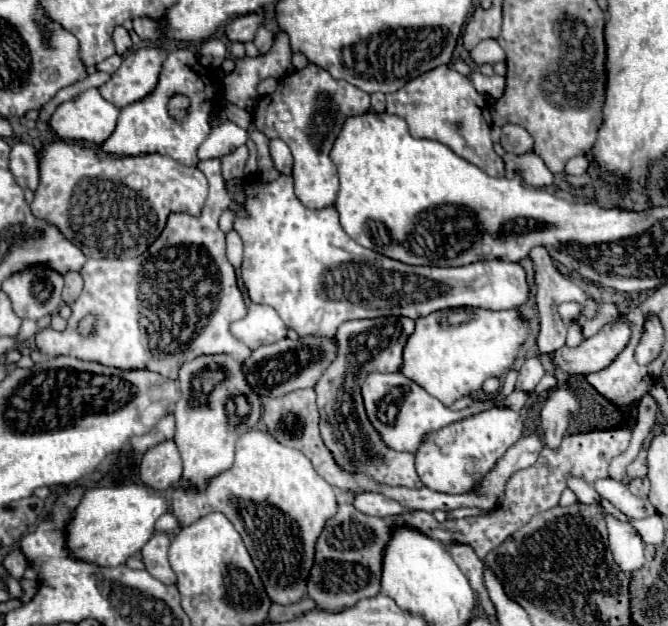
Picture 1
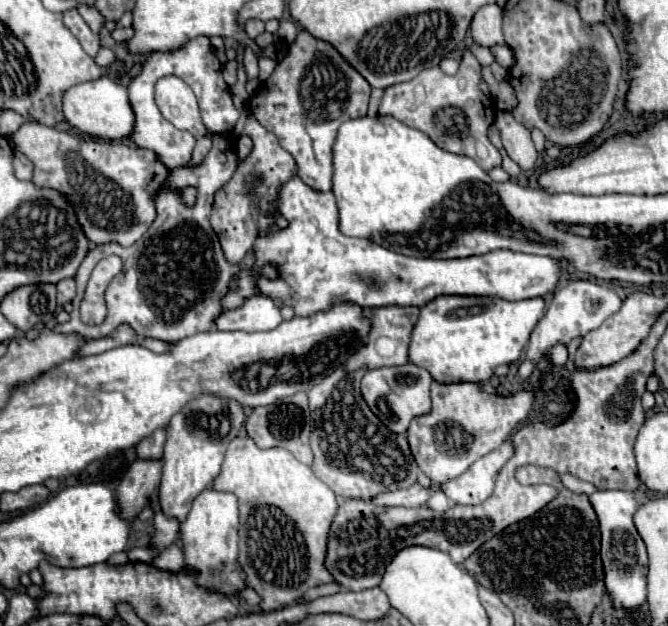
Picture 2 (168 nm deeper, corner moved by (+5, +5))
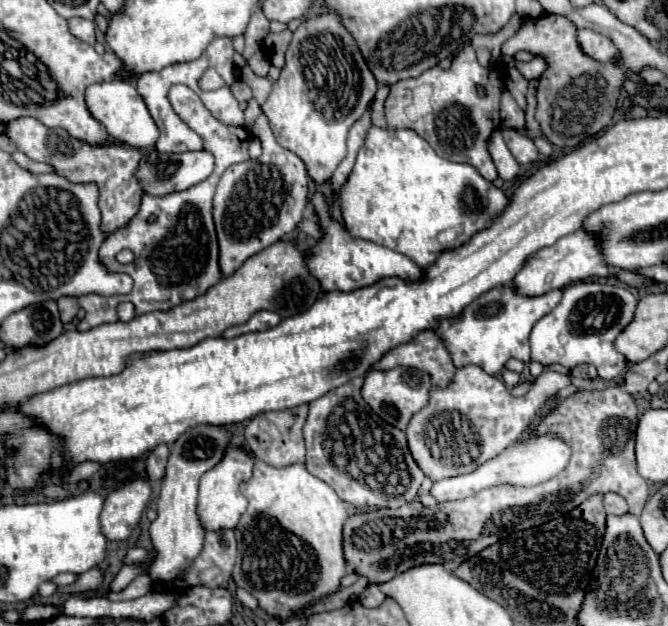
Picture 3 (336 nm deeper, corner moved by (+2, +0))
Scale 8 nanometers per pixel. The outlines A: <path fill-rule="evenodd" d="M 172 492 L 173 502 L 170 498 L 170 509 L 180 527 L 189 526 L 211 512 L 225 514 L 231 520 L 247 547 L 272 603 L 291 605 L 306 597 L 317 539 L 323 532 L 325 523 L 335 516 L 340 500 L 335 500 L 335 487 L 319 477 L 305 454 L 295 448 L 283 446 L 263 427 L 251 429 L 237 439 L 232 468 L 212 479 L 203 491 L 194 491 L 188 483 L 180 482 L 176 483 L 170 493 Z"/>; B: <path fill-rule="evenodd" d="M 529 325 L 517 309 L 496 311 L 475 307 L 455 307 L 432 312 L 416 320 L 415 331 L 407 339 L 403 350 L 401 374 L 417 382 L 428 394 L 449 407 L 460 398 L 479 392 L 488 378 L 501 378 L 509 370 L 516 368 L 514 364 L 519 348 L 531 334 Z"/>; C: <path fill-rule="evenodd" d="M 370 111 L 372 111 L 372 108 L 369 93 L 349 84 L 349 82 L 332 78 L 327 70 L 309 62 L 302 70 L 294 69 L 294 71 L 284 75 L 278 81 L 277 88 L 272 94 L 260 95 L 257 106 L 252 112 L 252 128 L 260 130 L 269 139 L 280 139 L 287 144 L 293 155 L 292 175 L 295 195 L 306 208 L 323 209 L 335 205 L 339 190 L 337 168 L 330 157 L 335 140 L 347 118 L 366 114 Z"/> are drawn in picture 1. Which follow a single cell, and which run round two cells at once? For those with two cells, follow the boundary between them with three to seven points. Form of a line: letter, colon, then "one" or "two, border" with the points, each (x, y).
A: one
B: one
C: one

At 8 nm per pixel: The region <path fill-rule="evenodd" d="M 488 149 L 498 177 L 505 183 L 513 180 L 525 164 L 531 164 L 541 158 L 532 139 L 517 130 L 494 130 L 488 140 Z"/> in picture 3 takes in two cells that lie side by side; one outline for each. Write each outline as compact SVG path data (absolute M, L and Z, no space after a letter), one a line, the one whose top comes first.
M501 128L492 132L488 140L488 149L497 168L498 177L504 180L505 183L509 183L509 180L513 180L519 174L522 166L517 163L516 158L511 154Z
M502 128L501 132L502 135L504 135L504 140L506 141L511 154L516 158L517 163L520 164L520 166L525 167L525 164L531 164L531 162L535 162L537 158L541 158L532 139L527 137L524 132Z

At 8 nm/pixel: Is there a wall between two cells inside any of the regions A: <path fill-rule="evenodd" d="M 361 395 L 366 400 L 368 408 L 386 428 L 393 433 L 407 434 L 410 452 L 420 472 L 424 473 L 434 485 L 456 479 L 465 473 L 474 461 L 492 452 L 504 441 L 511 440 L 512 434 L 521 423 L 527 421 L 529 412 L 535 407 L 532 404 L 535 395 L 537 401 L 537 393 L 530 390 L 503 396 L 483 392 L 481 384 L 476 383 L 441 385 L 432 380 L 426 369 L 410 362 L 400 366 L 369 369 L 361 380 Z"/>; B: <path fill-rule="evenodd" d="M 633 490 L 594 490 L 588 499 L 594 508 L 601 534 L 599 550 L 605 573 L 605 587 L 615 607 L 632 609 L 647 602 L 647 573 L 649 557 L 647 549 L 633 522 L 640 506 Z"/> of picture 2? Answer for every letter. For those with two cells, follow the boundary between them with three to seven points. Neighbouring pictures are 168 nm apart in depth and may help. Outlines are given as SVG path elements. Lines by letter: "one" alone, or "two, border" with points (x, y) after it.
A: two, border (433, 381), (430, 385), (430, 410), (425, 414), (416, 416), (409, 423), (407, 433)
B: one

